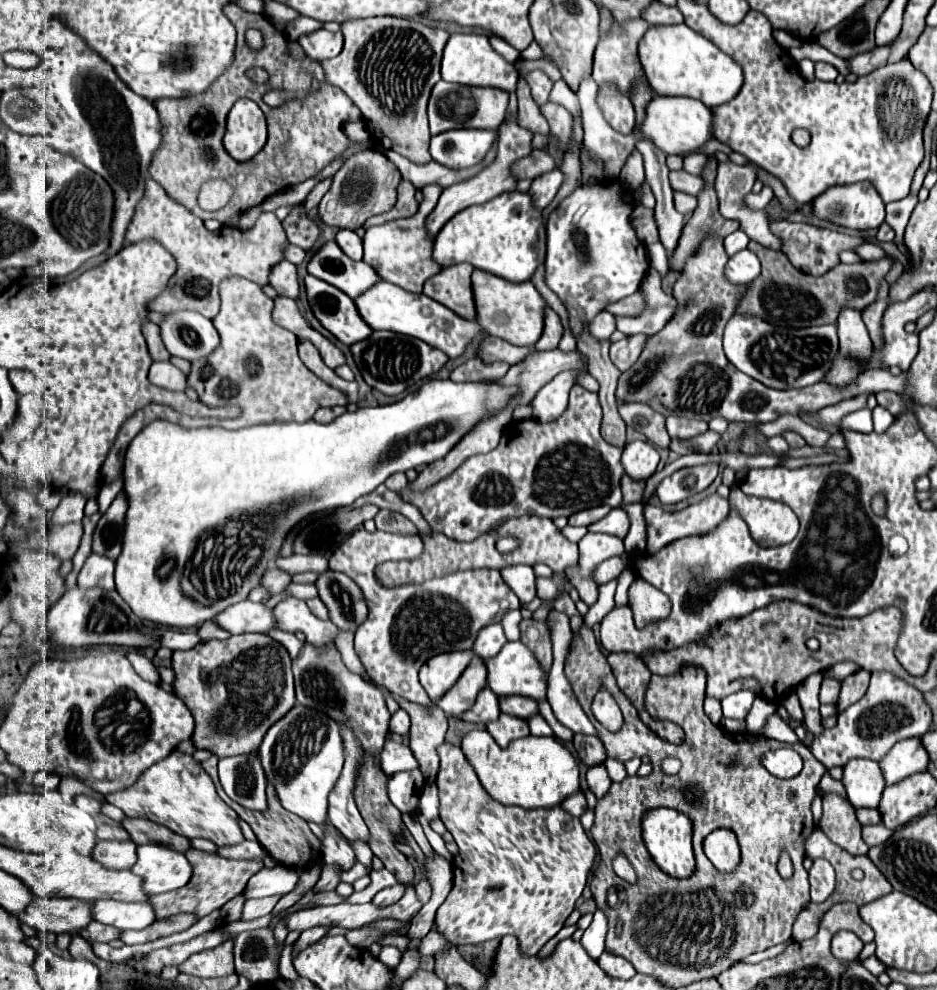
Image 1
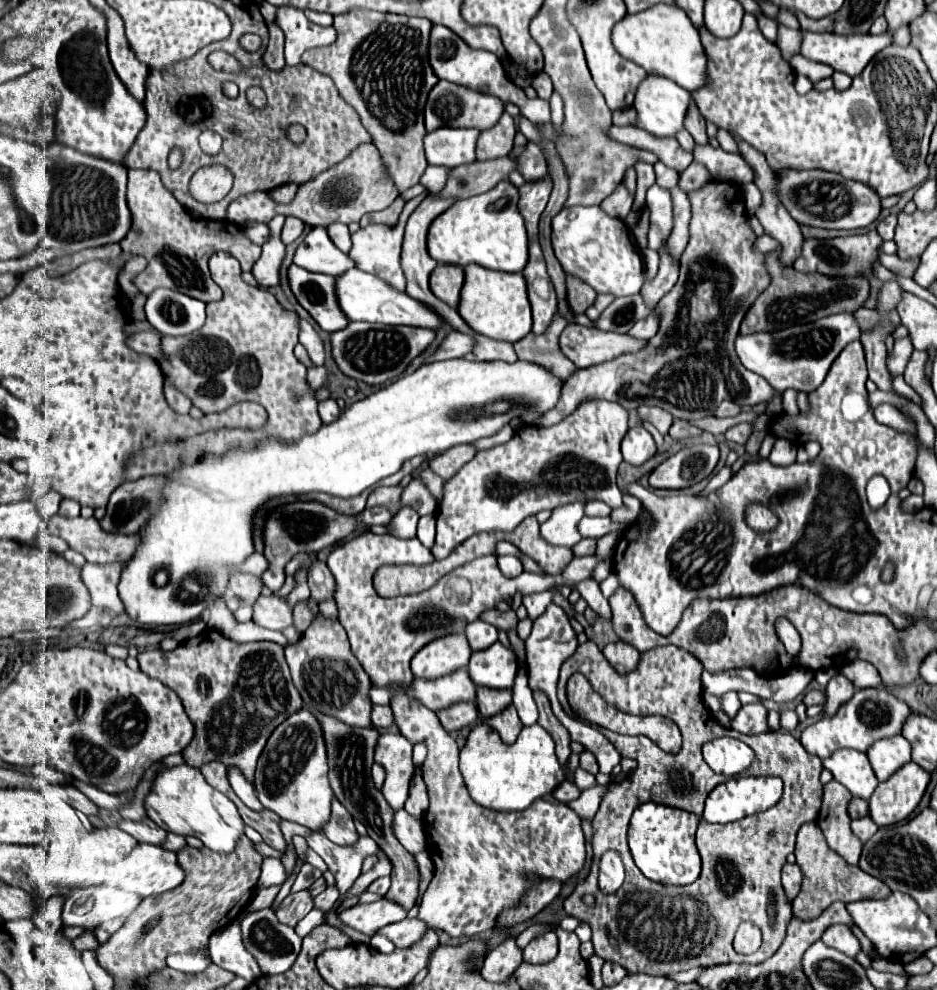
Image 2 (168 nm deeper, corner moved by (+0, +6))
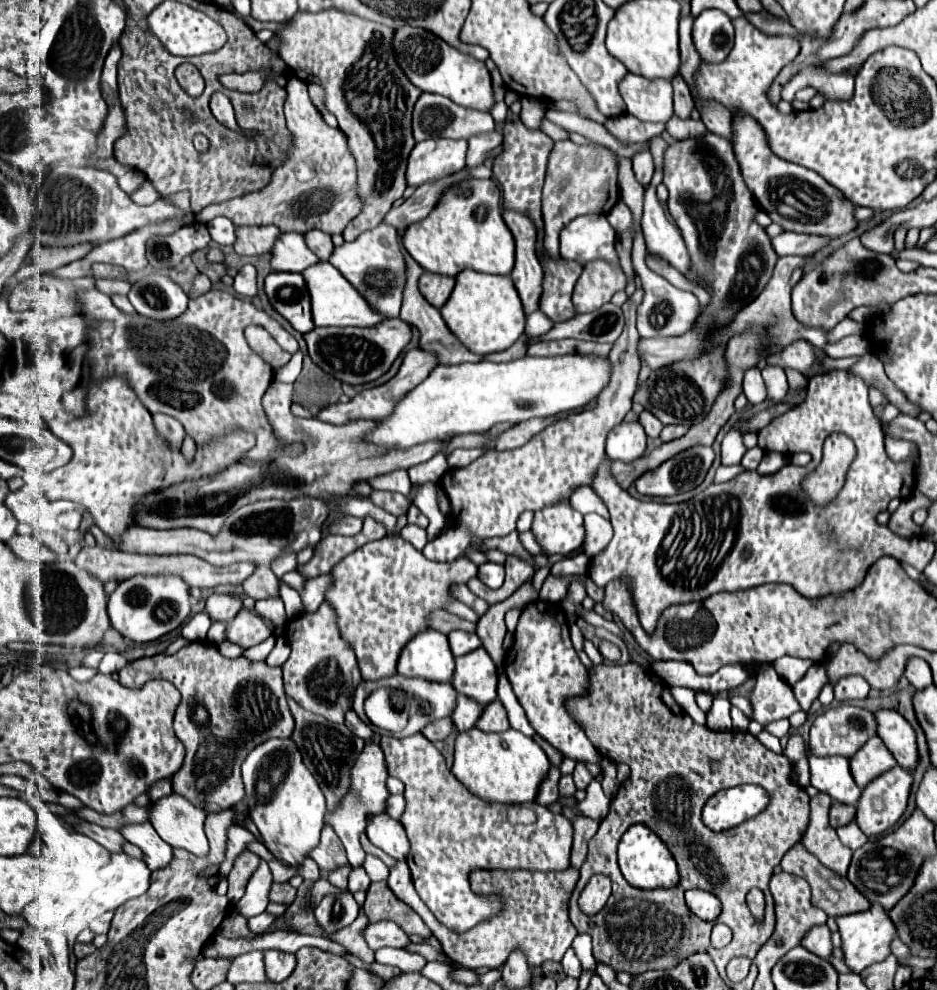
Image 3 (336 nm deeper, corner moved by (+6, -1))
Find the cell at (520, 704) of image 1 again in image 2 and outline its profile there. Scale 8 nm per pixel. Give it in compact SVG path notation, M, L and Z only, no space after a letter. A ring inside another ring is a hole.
M477 688L477 710L481 718L489 718L511 704L511 690Z

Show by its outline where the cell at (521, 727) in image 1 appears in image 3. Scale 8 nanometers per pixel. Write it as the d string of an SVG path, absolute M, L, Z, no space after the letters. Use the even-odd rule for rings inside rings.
M499 699L485 707L485 711L479 717L479 721L477 721L475 727L479 727L481 731L491 731L491 733L501 733L501 731L509 729L507 713L505 713L505 707L501 705Z

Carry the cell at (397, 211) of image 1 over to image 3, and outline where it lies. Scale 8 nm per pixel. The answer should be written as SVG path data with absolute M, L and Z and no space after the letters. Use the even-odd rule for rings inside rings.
M327 9L321 13L297 13L289 21L289 27L279 31L279 37L283 41L279 49L279 57L293 69L293 73L299 79L307 84L316 83L323 87L326 93L326 108L337 117L339 129L347 135L349 149L355 155L357 173L359 173L359 193L367 201L367 207L343 231L345 241L353 241L363 231L381 225L385 215L393 207L393 201L401 199L407 189L407 179L405 179L407 159L411 149L415 147L415 139L411 133L411 115L413 115L413 105L421 95L421 89L417 89L407 79L403 67L397 61L397 53L393 47L395 29L383 23L373 23L365 17L341 9Z

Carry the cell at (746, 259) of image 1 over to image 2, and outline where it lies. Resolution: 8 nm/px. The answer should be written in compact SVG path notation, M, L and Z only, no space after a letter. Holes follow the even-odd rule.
M763 234L763 236L757 238L755 248L757 248L759 252L773 252L773 250L779 250L779 248L781 248L781 242L775 240L775 238L769 238L767 234Z

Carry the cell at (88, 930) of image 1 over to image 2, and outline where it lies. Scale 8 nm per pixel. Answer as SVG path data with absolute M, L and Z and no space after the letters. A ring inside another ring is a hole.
M85 932L83 936L79 936L79 938L73 940L73 946L75 946L79 952L83 952L83 950L95 950L95 948L99 946L99 942L97 942L97 938L95 938L91 932Z

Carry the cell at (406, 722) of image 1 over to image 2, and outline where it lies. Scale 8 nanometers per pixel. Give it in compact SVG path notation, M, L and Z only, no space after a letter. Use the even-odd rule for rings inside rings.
M373 706L373 716L371 716L371 724L375 728L387 728L393 724L393 712L389 706Z

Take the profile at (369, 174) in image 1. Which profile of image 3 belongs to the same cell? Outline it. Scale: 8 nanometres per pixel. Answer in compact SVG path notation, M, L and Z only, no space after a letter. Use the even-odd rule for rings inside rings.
M291 77L287 83L285 119L287 129L293 133L295 145L291 157L283 161L271 177L271 183L257 193L247 193L243 197L231 199L227 203L207 205L197 221L211 221L213 217L227 217L235 225L277 225L283 231L307 233L311 229L321 229L325 233L343 233L349 221L353 221L365 207L365 201L357 191L357 167L355 157L349 151L347 137L341 129L333 129L323 121L323 115L315 109L309 99L307 83Z

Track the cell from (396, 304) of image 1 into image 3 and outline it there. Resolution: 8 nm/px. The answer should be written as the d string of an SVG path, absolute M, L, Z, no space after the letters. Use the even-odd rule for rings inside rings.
M323 261L319 265L313 265L307 269L307 273L303 273L303 277L311 293L313 321L317 327L375 327L387 319L375 307L371 307L361 293L355 293L349 281L331 263Z

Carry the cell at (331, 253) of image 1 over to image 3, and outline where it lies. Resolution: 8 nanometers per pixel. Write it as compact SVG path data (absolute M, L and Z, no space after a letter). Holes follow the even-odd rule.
M283 233L275 247L271 267L273 271L289 271L289 273L303 273L307 267L319 263L319 257L311 253L301 233Z

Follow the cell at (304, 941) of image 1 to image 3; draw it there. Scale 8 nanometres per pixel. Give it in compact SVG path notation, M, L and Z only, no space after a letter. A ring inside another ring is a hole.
M367 855L367 857L365 857L363 869L365 869L367 875L371 877L371 881L383 881L383 879L389 877L387 865L385 865L379 857L375 857L375 855Z

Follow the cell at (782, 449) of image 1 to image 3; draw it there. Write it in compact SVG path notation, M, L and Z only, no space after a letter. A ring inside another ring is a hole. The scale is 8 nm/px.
M753 447L753 449L749 449L749 451L745 453L741 465L743 465L745 469L757 469L761 457L763 457L763 449L761 449L761 447Z

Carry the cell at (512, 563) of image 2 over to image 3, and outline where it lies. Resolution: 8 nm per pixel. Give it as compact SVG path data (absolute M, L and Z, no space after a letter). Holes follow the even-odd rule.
M485 563L485 565L479 565L479 579L491 587L491 589L497 589L503 585L505 581L505 567L503 565L497 565L497 563Z

